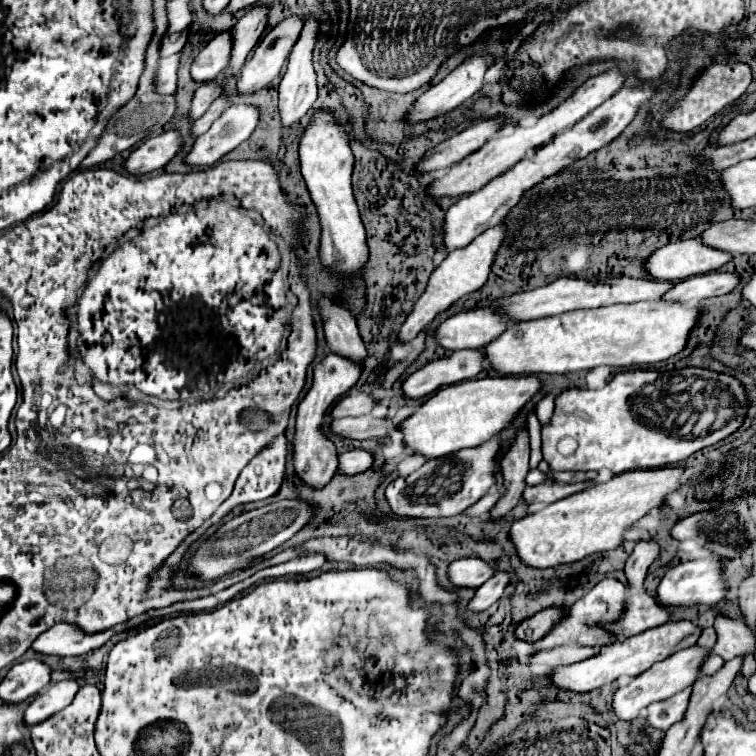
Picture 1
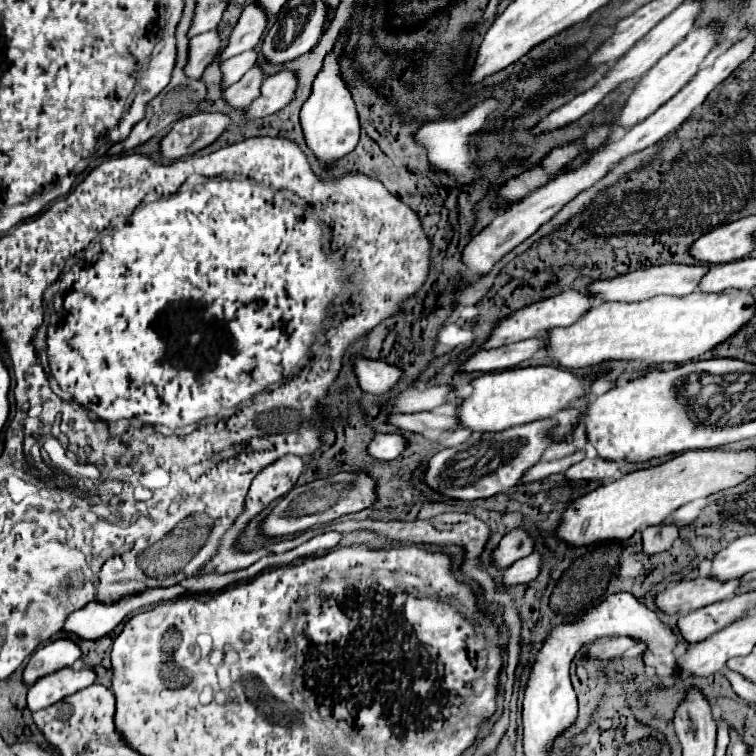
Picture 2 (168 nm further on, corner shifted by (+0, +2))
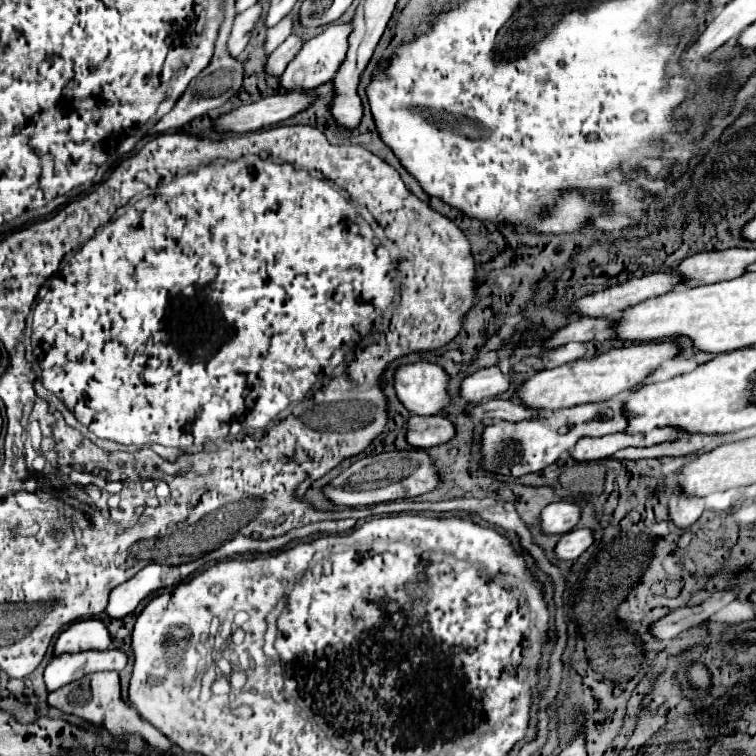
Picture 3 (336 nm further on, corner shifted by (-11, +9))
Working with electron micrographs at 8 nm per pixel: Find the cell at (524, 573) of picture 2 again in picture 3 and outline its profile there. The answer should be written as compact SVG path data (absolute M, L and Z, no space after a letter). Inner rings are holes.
M573 529L557 541L553 553L557 559L575 561L591 543L593 543L593 533L589 529Z

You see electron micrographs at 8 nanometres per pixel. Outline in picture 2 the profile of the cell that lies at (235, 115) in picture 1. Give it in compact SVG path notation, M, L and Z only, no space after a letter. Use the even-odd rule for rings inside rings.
M280 70L272 76L268 76L262 84L260 96L248 106L246 110L246 120L258 120L268 114L274 114L288 106L296 98L298 90L298 76L296 70Z

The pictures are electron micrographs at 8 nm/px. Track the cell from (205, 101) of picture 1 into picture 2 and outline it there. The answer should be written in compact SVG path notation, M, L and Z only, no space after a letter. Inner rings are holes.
M248 50L248 52L242 52L242 54L234 56L234 58L224 60L224 64L222 64L224 82L222 84L228 88L230 84L238 82L248 72L248 68L256 64L256 58L258 58L258 52L256 50Z

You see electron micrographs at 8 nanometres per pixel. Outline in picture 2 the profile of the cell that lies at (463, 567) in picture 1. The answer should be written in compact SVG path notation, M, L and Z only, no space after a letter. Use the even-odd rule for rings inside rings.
M514 528L510 530L500 546L494 552L494 560L500 568L508 568L510 564L514 564L516 560L528 556L534 550L534 538L530 536L530 532L526 528Z

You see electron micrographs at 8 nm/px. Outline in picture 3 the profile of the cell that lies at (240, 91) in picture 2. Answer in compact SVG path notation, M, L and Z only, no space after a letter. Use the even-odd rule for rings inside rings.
M291 35L281 47L277 47L277 49L267 57L263 71L265 71L267 75L271 75L271 77L283 75L287 63L295 57L295 53L301 49L301 45L303 45L303 43L301 43L301 37L299 37L299 35Z

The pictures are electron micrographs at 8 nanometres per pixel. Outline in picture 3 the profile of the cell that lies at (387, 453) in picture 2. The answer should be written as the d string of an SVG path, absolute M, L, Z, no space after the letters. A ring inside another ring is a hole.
M411 417L407 421L407 443L413 449L427 449L453 439L455 427L447 417Z

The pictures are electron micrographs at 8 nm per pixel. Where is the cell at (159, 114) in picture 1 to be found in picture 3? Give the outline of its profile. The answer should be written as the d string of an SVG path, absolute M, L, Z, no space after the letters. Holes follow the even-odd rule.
M231 9L231 21L223 21L221 27L219 27L219 35L217 35L217 41L215 41L215 51L213 51L213 57L211 57L209 65L203 69L203 73L197 77L197 81L191 83L185 89L185 93L177 99L173 109L165 117L161 117L161 121L155 127L151 127L149 135L159 135L159 133L165 133L167 129L179 129L185 123L189 123L191 119L195 119L195 117L199 117L199 115L215 109L215 107L221 107L231 95L237 93L237 89L241 87L241 81L243 81L243 67L233 57L229 57L227 49L225 49L225 41L229 37L229 29L231 29L233 19L235 19L235 9Z

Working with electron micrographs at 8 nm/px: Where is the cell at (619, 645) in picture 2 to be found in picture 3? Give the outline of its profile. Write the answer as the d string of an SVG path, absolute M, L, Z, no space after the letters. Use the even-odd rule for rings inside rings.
M719 591L705 599L697 607L683 607L675 609L669 615L657 619L649 625L649 635L657 641L669 641L677 637L681 631L687 631L691 627L697 627L701 621L705 621L709 615L719 611L723 605L731 603L737 597L737 591Z

